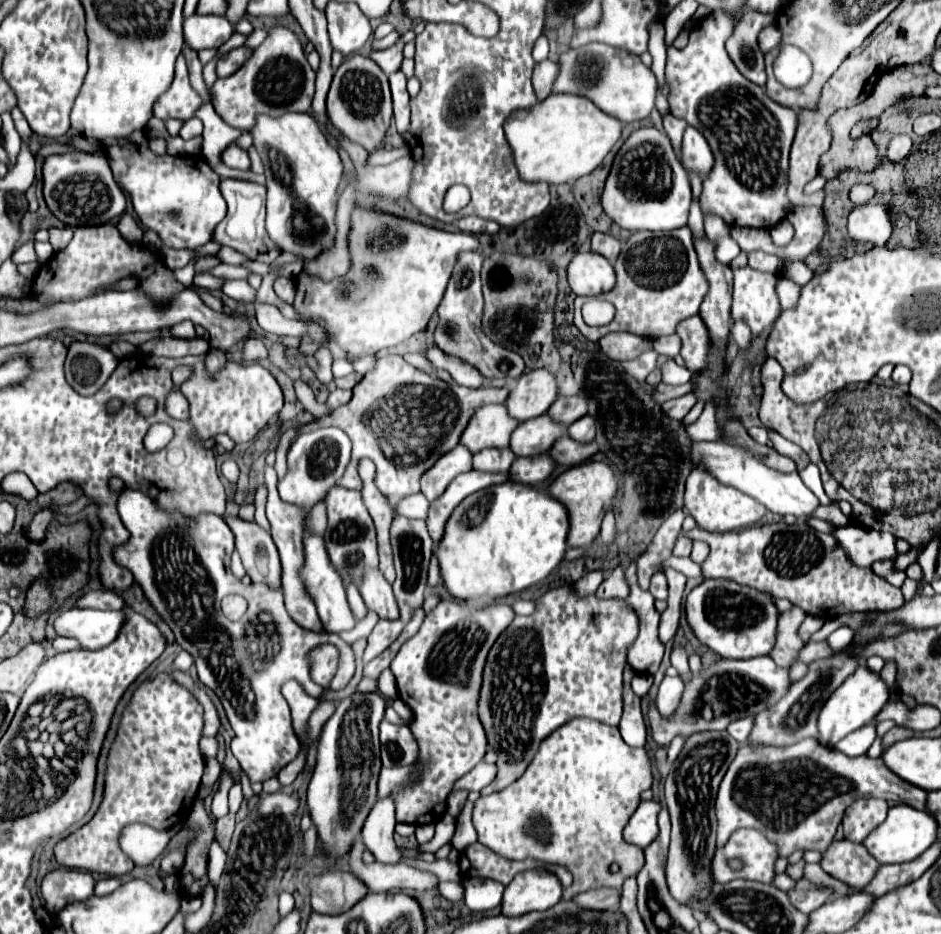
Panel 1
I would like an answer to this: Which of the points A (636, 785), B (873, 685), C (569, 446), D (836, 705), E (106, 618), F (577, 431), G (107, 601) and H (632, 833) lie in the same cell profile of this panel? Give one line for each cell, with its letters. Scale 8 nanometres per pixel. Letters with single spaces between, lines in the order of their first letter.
A
B D
C
E
F
G
H

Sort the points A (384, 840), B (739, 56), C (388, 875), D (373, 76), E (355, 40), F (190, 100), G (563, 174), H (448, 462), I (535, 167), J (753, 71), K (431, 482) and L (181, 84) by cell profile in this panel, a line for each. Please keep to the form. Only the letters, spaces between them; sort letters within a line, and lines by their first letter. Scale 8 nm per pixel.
A
B J
C
D
E
F L
G I
H K

